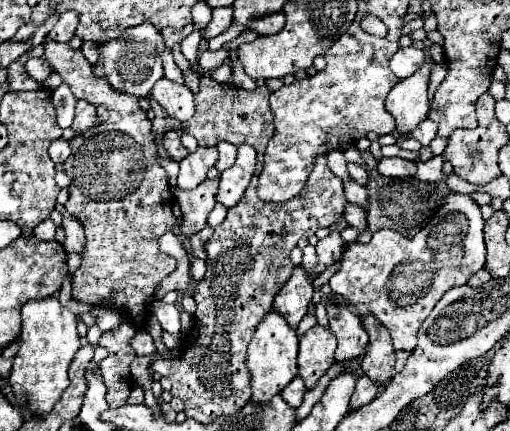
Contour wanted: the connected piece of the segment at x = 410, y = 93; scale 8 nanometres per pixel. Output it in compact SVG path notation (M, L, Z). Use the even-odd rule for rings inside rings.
M426 59L420 71L416 71L408 79L402 79L386 97L386 109L394 115L396 133L400 137L408 137L410 131L416 129L428 117L430 69L432 61Z

